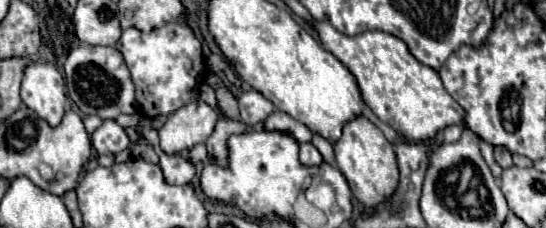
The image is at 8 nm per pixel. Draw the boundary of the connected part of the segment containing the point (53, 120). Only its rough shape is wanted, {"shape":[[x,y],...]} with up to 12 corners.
{"shape":[[56,66],[24,68],[22,102],[58,126],[64,78]]}

